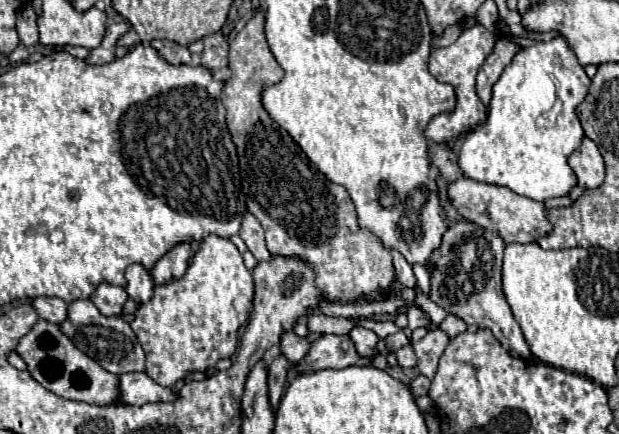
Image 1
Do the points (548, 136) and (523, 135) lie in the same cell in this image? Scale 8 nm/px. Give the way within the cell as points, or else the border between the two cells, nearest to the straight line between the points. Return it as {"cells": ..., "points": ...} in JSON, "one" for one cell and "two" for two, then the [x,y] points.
{"cells":"one","points":[[535,138]]}

